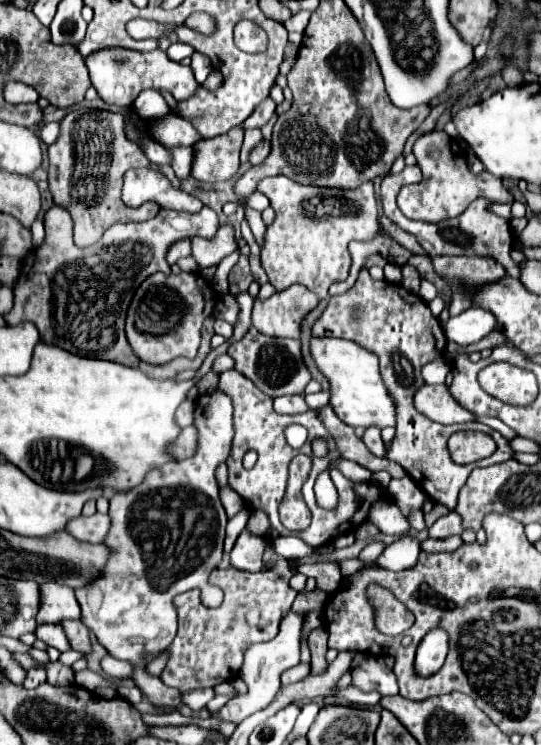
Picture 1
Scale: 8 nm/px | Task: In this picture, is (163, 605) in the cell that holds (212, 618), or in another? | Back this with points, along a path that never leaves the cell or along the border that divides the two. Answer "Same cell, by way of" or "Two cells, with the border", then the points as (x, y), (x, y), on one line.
Two cells, with the border (166, 652), (178, 631), (178, 613), (174, 604), (175, 597), (193, 589), (200, 589)

